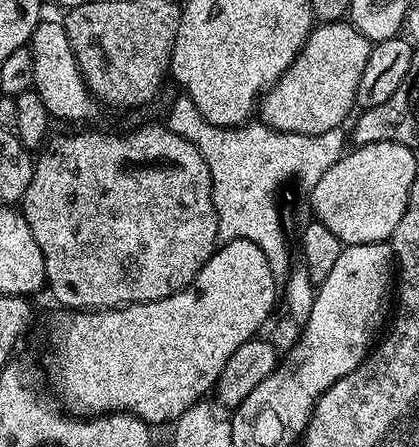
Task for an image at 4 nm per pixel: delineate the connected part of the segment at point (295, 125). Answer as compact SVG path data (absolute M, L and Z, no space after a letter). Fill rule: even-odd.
M346 20L316 24L291 66L263 94L257 106L258 120L282 133L309 136L342 126L356 108L357 83L369 63L372 44Z

